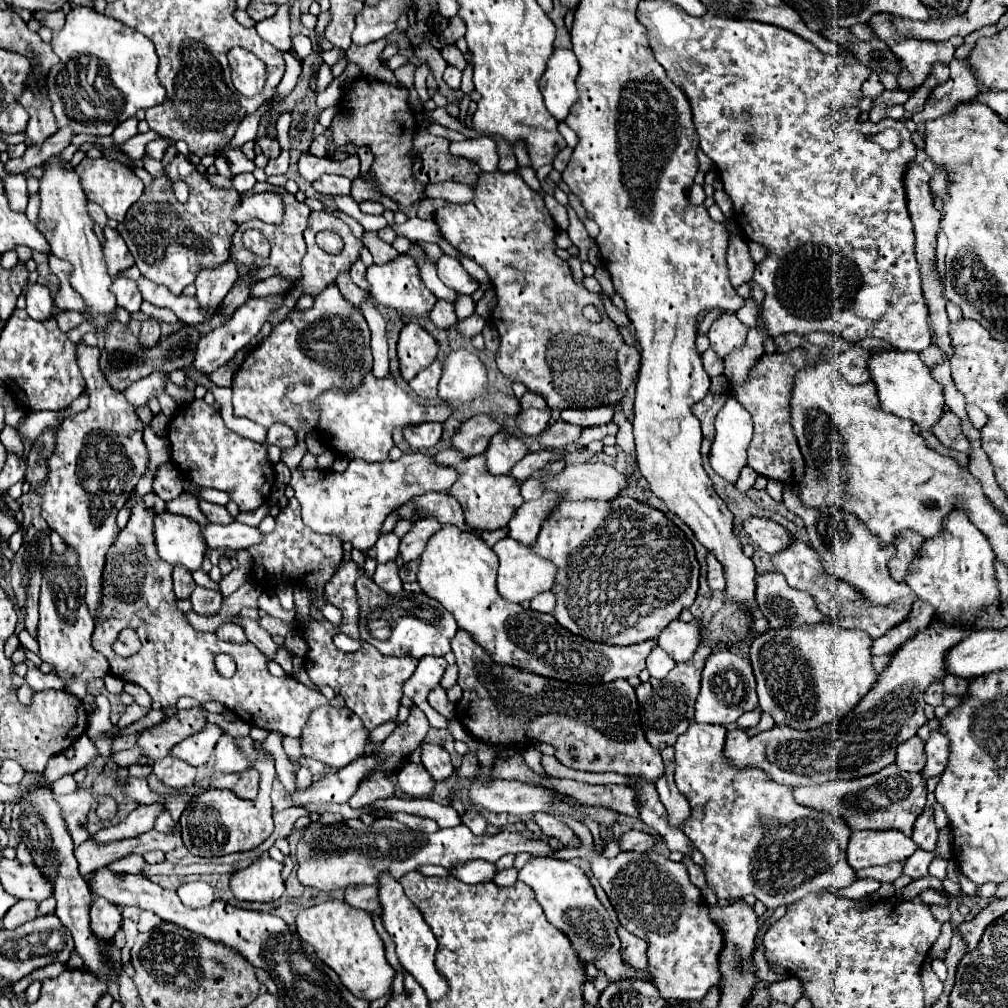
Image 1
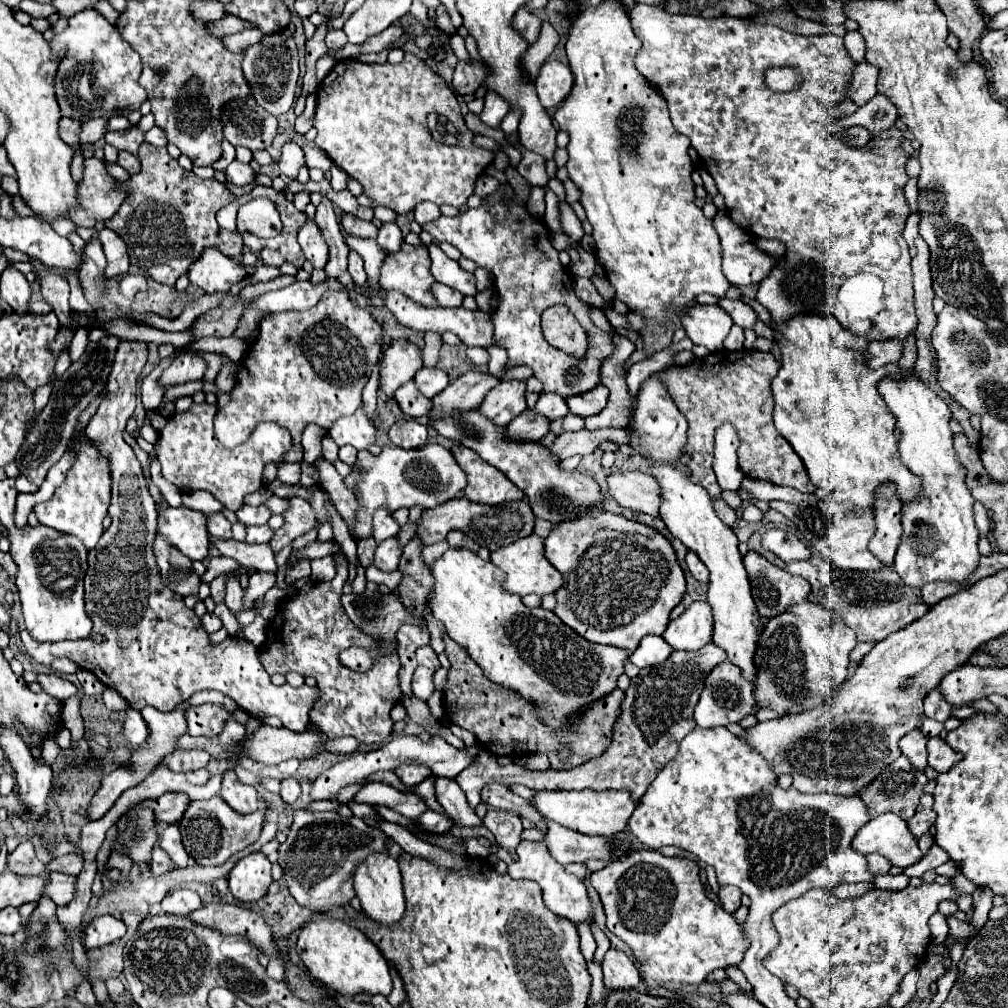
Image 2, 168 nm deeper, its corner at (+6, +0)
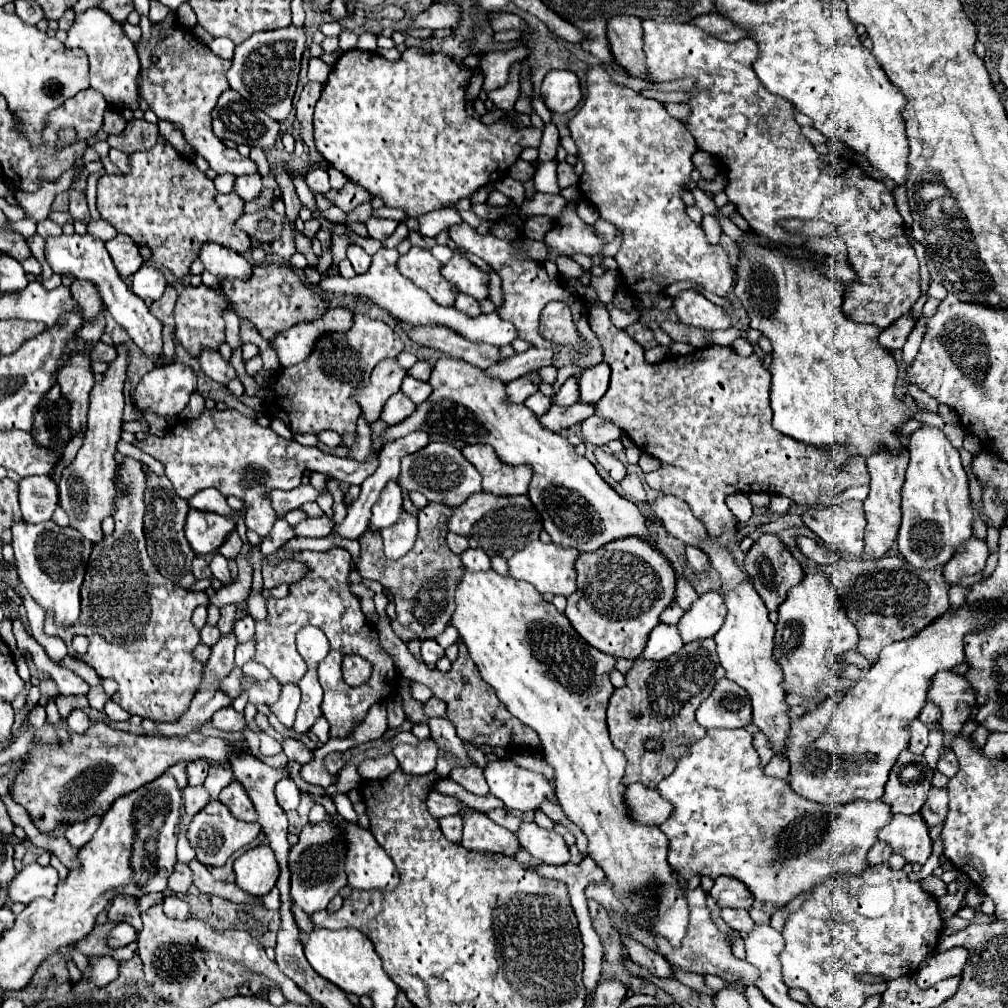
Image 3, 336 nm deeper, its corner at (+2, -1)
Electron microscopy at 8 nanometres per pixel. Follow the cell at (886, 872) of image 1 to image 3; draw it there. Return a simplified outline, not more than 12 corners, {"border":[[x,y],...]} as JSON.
{"border":[[878,840],[868,850],[868,864],[876,866],[890,858],[892,850]]}

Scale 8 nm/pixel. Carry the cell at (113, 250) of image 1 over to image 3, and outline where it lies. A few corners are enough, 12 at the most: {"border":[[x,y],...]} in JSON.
{"border":[[118,234],[106,242],[110,258],[122,278],[140,266],[136,242]]}

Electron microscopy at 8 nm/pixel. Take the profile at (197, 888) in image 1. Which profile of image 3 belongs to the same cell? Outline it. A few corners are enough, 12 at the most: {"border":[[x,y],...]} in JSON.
{"border":[[164,898],[168,918],[186,920],[188,904],[182,898]]}

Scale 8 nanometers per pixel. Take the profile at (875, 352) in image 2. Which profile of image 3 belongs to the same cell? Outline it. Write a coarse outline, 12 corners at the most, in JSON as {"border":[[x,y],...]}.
{"border":[[914,312],[882,330],[878,342],[890,352],[904,346],[918,324]]}

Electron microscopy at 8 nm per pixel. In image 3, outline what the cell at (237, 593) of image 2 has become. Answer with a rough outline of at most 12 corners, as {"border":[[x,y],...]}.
{"border":[[222,554],[210,560],[212,576],[230,584],[228,560]]}

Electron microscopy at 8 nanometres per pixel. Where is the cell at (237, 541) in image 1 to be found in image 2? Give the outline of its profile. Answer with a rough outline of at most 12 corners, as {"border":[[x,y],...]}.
{"border":[[268,525],[248,527],[246,541],[254,543],[268,543],[274,531]]}

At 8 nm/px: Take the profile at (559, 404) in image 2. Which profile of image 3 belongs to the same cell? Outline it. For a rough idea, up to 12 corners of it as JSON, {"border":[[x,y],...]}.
{"border":[[568,378],[554,404],[572,406],[578,402],[578,380]]}

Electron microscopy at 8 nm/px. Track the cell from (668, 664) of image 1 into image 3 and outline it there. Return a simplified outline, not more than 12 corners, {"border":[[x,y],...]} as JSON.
{"border":[[658,624],[642,658],[664,660],[682,642],[676,626]]}

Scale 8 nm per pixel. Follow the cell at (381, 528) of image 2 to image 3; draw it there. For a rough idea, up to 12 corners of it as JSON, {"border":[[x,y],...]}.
{"border":[[388,482],[376,506],[372,524],[382,530],[398,522],[402,492]]}

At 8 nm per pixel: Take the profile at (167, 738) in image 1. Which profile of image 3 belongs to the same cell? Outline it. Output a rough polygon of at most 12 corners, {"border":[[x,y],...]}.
{"border":[[226,706],[214,714],[214,726],[224,732],[242,732],[244,714]]}

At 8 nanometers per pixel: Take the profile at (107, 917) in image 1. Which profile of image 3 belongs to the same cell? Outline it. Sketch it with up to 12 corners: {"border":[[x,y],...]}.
{"border":[[128,922],[116,924],[108,934],[108,946],[120,948],[136,940]]}

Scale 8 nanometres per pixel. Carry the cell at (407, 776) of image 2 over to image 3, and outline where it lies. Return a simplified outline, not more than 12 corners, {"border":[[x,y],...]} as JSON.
{"border":[[434,740],[418,746],[396,746],[406,774],[422,776],[436,768]]}

